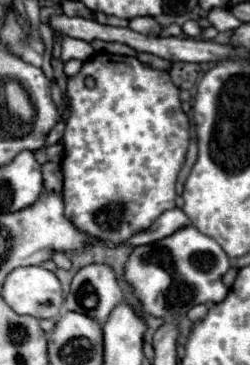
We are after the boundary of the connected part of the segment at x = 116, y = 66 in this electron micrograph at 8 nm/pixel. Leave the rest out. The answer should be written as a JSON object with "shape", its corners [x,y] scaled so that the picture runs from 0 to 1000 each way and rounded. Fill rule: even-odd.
{"shape":[[[392,145],[336,173],[304,211],[272,216],[264,266],[280,277],[280,321],[256,359],[256,589],[328,638],[440,666],[496,666],[520,644],[584,633],[656,578],[704,556],[704,479],[736,447],[760,332],[728,304],[720,244],[664,195],[568,178],[544,156]],[[344,211],[376,216],[376,238],[344,238]]]}

